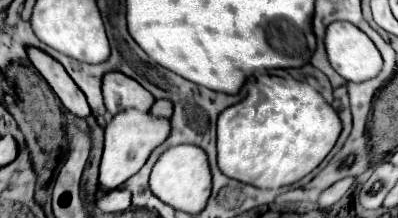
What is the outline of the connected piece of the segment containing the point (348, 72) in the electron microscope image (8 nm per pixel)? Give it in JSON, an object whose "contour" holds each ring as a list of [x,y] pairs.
{"contour":[[[330,23],[324,45],[332,69],[346,81],[368,81],[382,69],[382,57],[376,45],[352,23]]]}

